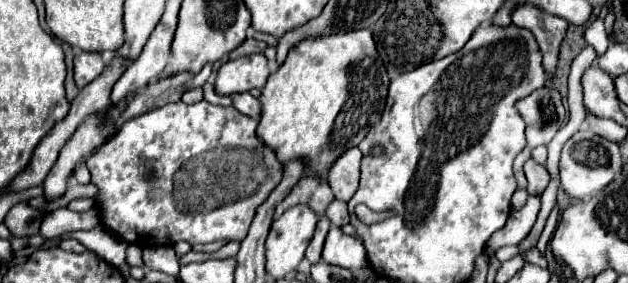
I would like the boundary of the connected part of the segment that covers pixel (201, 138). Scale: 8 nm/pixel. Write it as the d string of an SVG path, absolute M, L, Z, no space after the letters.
M207 101L195 105L169 103L125 121L119 133L85 161L91 171L91 183L97 185L93 199L101 223L117 237L139 247L175 245L177 241L187 241L189 245L223 239L243 241L253 221L253 211L273 191L273 185L281 181L283 171L283 163L277 161L273 151L261 147L255 129L255 117L241 115L235 107L211 105Z

